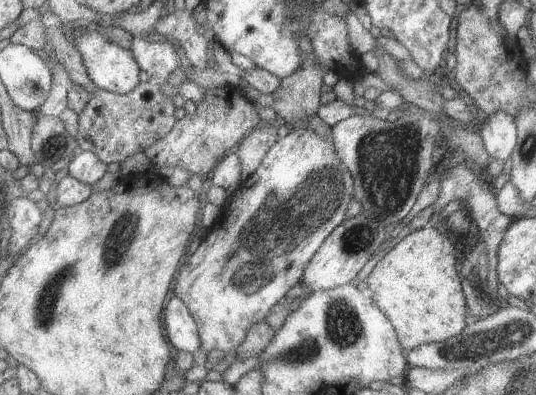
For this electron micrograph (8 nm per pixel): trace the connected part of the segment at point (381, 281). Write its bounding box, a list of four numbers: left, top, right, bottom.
[366,225,470,351]

